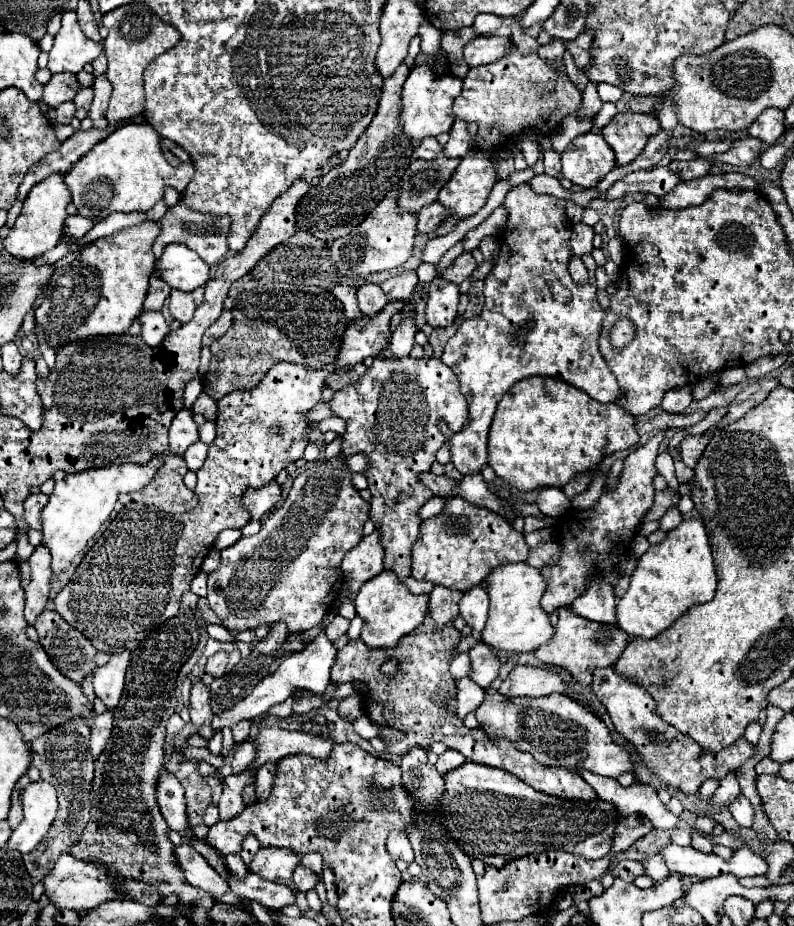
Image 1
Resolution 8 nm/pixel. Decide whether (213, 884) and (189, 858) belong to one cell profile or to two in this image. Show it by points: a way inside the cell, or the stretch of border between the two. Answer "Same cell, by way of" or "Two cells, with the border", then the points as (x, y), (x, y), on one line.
Same cell, by way of (194, 870)

